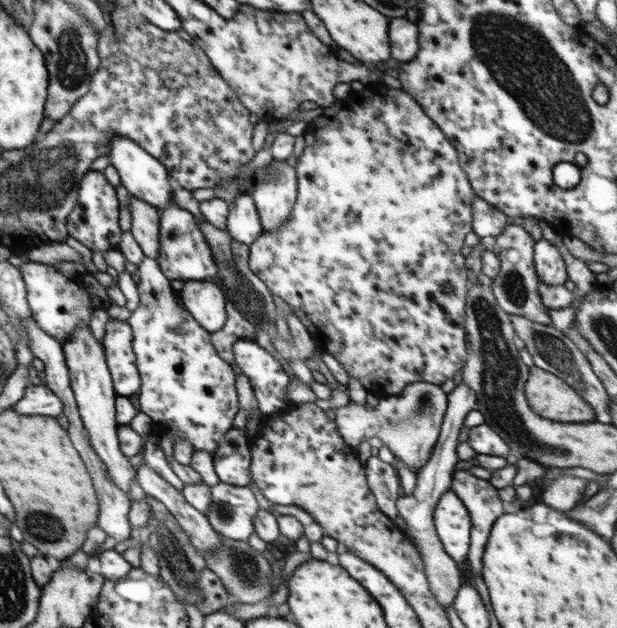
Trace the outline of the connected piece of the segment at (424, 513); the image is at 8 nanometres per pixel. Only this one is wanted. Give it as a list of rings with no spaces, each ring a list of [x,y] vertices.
[[[464,381],[448,394],[447,411],[443,423],[441,423],[440,436],[433,448],[433,453],[416,474],[417,482],[413,493],[411,495],[402,494],[401,498],[397,499],[397,505],[395,505],[397,506],[398,517],[405,521],[406,527],[403,531],[408,538],[415,540],[416,549],[424,560],[424,571],[429,588],[432,590],[434,598],[444,608],[454,604],[458,590],[462,587],[461,571],[457,563],[445,552],[443,543],[433,524],[433,512],[441,496],[450,490],[455,464],[459,460],[456,453],[457,445],[460,444],[459,430],[463,428],[467,414],[476,409],[476,405],[475,392]]]

